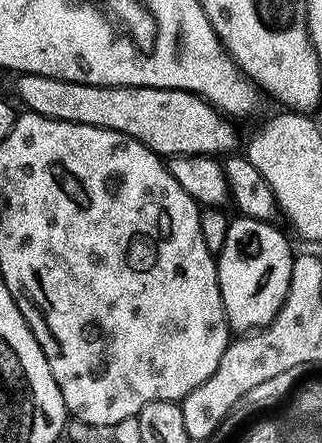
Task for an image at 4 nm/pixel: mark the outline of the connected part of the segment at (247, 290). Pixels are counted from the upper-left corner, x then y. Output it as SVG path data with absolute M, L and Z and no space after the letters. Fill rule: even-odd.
M235 215L228 226L228 238L216 256L216 290L222 295L226 323L238 334L250 334L253 328L265 329L282 309L290 289L296 255L286 236L269 220L254 220Z

